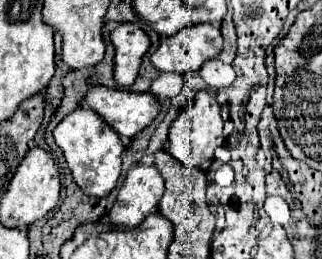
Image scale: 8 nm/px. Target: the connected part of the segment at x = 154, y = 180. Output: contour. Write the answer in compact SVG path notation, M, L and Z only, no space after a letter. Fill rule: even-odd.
M131 166L117 202L109 210L109 222L113 226L139 226L157 208L163 190L163 178L155 166Z

